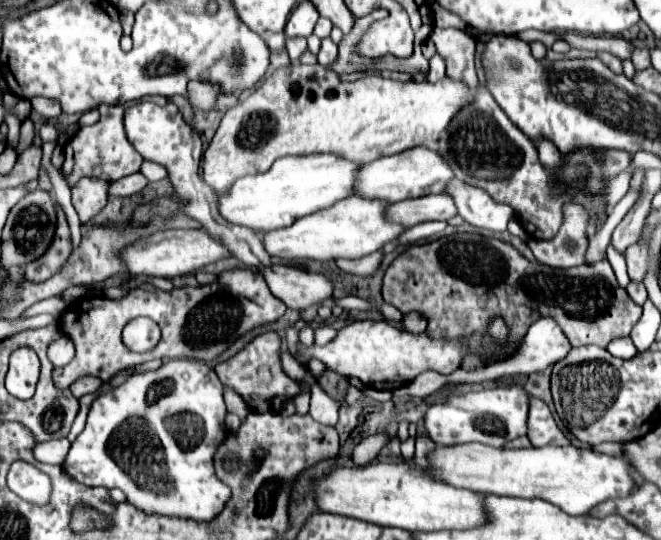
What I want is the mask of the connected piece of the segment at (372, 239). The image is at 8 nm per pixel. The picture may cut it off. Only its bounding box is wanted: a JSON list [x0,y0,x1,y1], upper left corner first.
[264,196,406,260]

